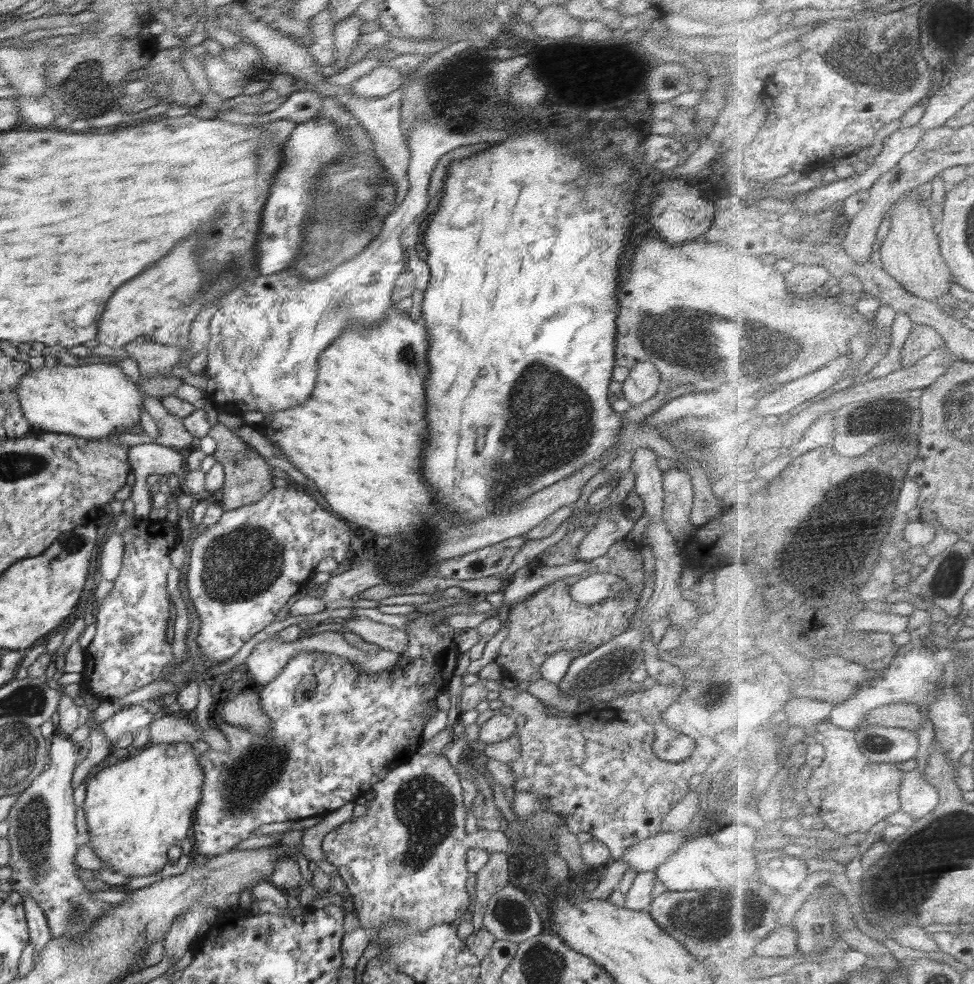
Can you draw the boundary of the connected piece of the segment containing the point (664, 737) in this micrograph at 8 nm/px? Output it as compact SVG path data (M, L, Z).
M658 724L654 727L655 742L653 752L657 758L668 763L686 761L695 750L695 743L690 736L676 732L667 725Z

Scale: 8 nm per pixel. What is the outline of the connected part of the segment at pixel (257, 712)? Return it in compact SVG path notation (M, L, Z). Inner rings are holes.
M252 687L244 690L234 700L223 701L218 712L222 722L249 729L256 734L266 732L270 724L270 719L263 712L259 694Z

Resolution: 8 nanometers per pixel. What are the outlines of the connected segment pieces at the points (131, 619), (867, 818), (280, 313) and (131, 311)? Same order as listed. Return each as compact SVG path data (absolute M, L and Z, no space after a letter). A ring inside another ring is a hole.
M128 512L113 516L114 530L112 533L124 535L124 558L122 570L116 580L113 581L113 589L106 595L96 614L96 634L84 649L85 667L81 684L88 688L99 700L121 699L152 682L164 677L169 672L174 673L174 655L171 644L166 641L166 630L170 621L171 599L166 589L166 578L170 567L168 556L174 547L179 544L181 538L178 527L167 519L160 522L152 522L150 519L132 518Z
M829 719L815 727L817 733L812 741L826 748L824 765L813 772L808 780L808 796L814 806L822 808L822 816L828 820L830 828L841 835L850 837L854 833L868 833L883 826L884 819L904 808L902 802L902 781L906 772L896 763L871 762L857 742L858 731L838 727Z
M420 119L412 126L408 134L407 145L410 150L408 163L408 189L402 203L381 222L380 233L372 240L369 247L364 248L351 260L346 260L331 272L315 280L303 280L290 270L270 275L254 275L250 280L239 284L230 291L218 310L212 315L209 323L210 343L208 344L207 360L204 375L206 376L206 390L204 396L218 409L226 413L240 415L242 412L260 412L272 414L286 408L294 408L310 396L314 390L314 380L318 376L318 356L339 338L347 327L363 325L374 327L382 324L386 312L396 304L392 296L394 282L400 274L410 266L406 253L402 250L401 239L408 226L411 226L429 204L427 197L432 172L438 160L454 148L484 142L501 142L510 137L512 131L505 129L490 129L475 133L454 134L448 132L444 126L437 126L436 120Z
M186 240L182 244L178 244L174 248L174 252L170 252L170 256L166 256L164 260L160 260L154 268L146 270L144 274L140 274L136 280L132 280L130 284L124 284L116 290L116 294L108 300L106 304L106 312L100 318L98 324L98 340L99 343L105 344L110 348L123 348L128 342L141 338L162 344L164 346L176 346L182 349L182 356L178 366L188 368L190 360L194 354L189 348L189 331L192 321L196 315L202 310L202 307L208 304L206 294L202 294L202 285L208 282L206 276L202 279L202 272L198 270L196 264L196 240Z

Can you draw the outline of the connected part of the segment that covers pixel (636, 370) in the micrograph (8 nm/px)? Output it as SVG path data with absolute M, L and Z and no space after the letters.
M638 362L629 369L629 375L622 382L622 396L632 404L638 406L654 397L663 387L660 370L650 362Z

